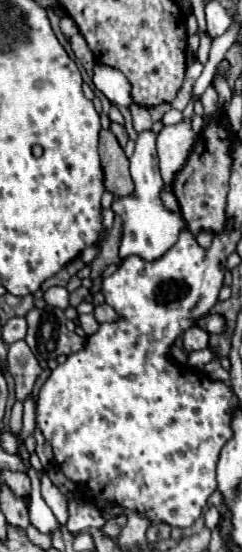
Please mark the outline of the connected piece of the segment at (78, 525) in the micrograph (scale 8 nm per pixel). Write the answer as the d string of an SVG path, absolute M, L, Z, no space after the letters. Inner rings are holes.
M75 498L71 500L69 504L69 520L65 524L65 528L71 532L71 534L81 534L85 530L99 530L103 526L103 518L101 518L101 512L89 504L87 500L81 500L81 498Z

